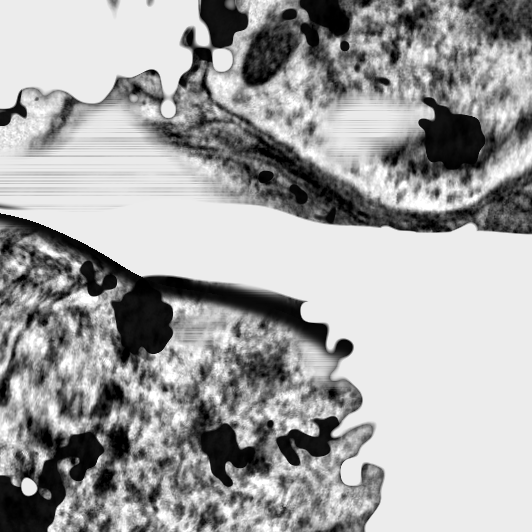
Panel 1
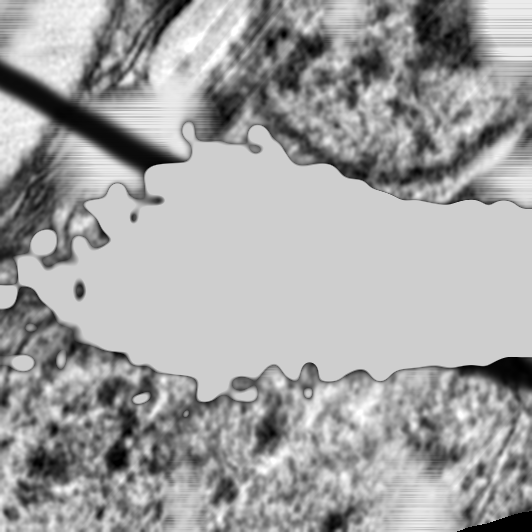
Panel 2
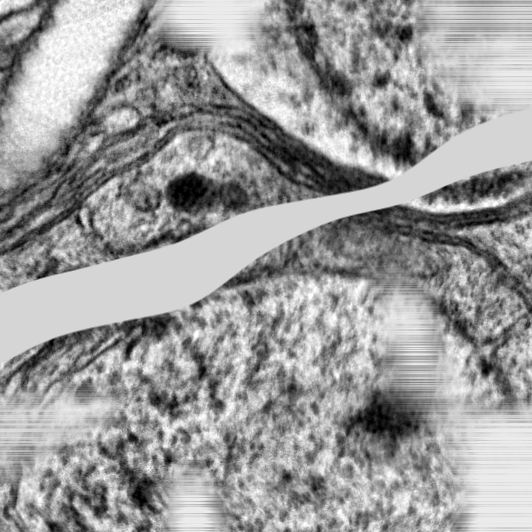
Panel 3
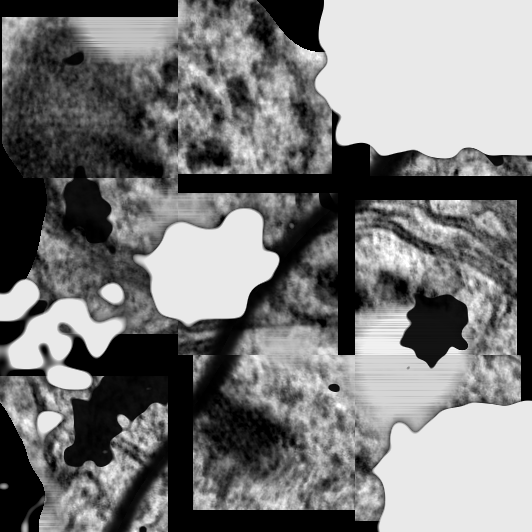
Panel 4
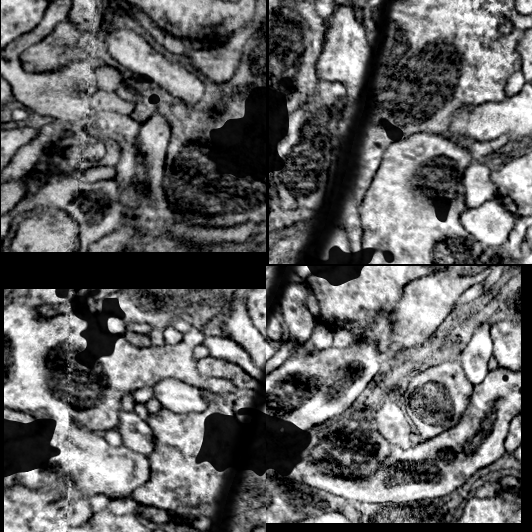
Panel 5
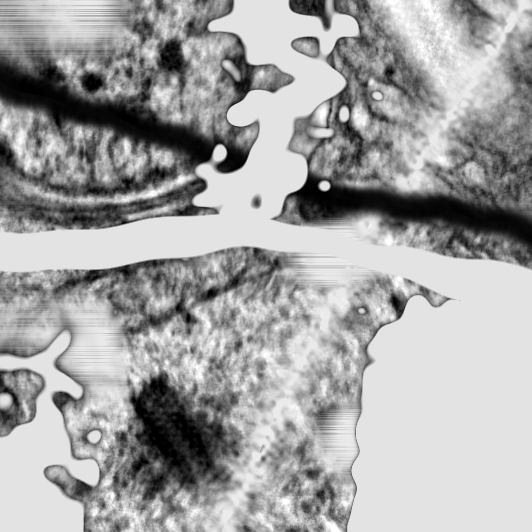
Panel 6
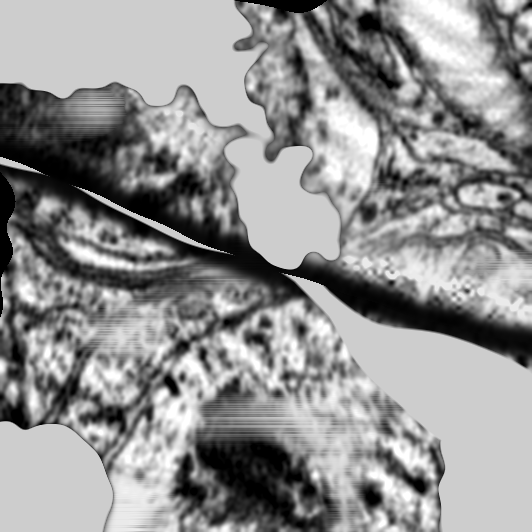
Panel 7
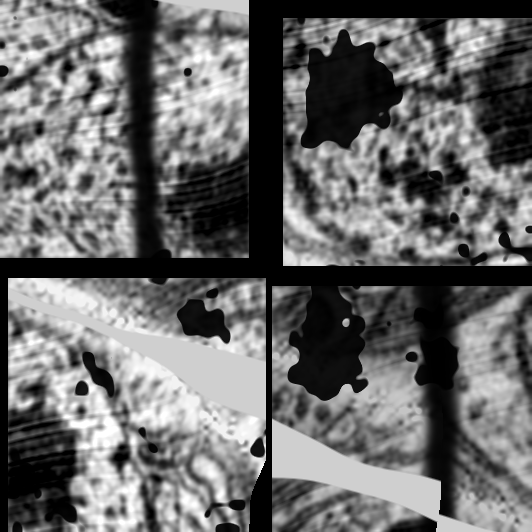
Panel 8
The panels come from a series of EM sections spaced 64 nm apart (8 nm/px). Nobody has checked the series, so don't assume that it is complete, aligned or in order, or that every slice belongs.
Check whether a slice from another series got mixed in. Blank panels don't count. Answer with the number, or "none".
5

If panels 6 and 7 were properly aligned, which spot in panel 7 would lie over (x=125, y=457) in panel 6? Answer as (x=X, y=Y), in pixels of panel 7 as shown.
(x=191, y=484)

